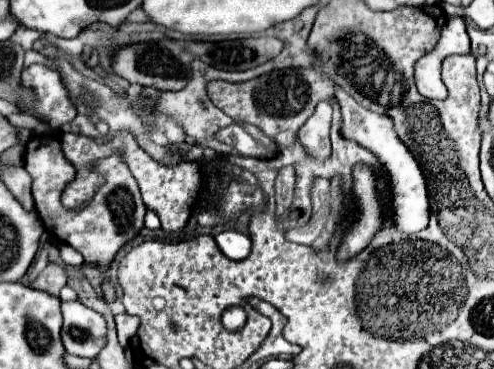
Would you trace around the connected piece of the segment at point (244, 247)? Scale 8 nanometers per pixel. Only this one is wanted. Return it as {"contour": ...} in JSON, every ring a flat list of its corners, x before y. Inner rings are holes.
{"contour":[[233,229,215,235,215,241,217,241,219,249,233,261,245,259,251,251,251,239,239,231,233,231]]}

